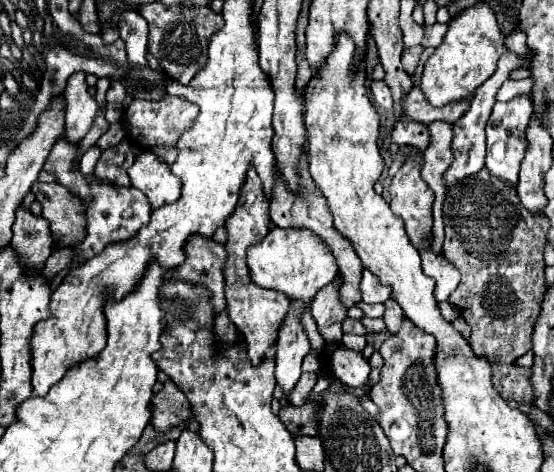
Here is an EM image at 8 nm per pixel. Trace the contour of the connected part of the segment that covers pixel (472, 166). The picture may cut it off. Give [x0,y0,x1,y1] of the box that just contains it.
[444,52,520,186]

